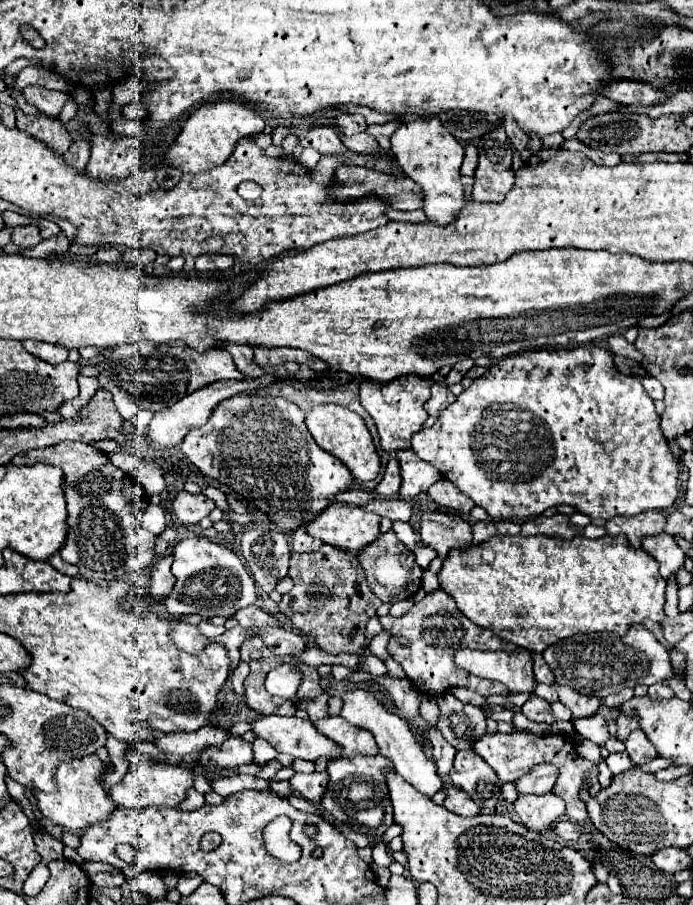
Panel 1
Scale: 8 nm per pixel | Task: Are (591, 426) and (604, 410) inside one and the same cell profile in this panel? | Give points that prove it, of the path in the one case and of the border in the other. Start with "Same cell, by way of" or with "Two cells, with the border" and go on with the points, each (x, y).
Same cell, by way of (598, 428)

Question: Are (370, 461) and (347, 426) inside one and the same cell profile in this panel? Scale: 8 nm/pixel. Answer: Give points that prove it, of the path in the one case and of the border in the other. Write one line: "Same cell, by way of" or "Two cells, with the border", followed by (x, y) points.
Same cell, by way of (348, 435)

